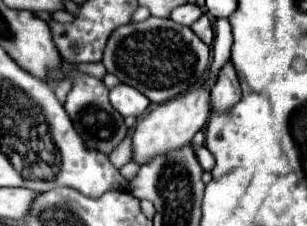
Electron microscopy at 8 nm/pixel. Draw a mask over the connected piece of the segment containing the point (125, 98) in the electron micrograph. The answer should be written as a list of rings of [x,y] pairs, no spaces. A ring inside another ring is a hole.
[[[123,83],[117,85],[115,89],[111,89],[109,99],[111,99],[111,105],[123,117],[129,117],[129,115],[141,117],[149,109],[149,105],[151,105],[151,101],[143,93],[139,93],[137,89],[133,89],[129,85],[123,85]]]

